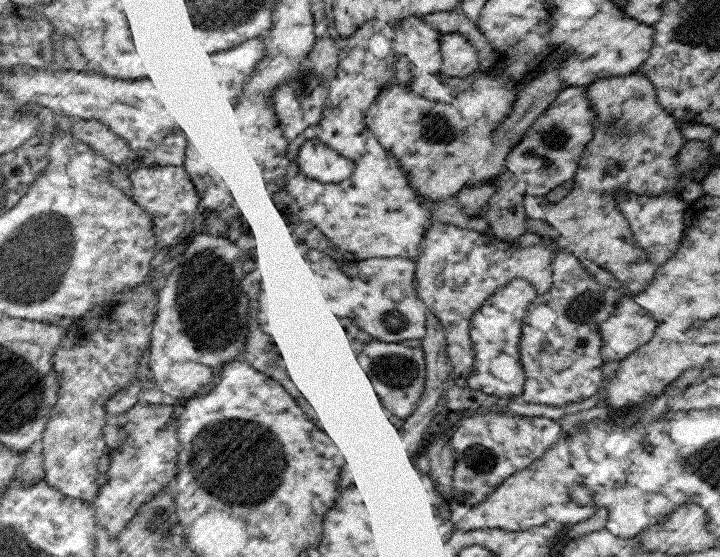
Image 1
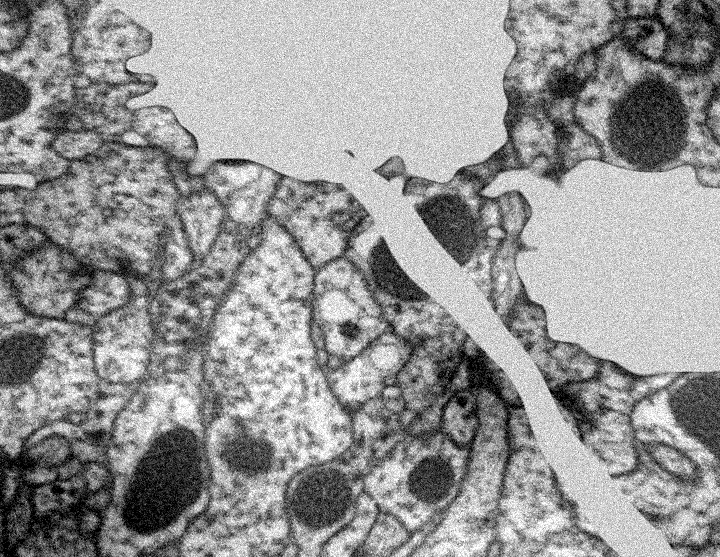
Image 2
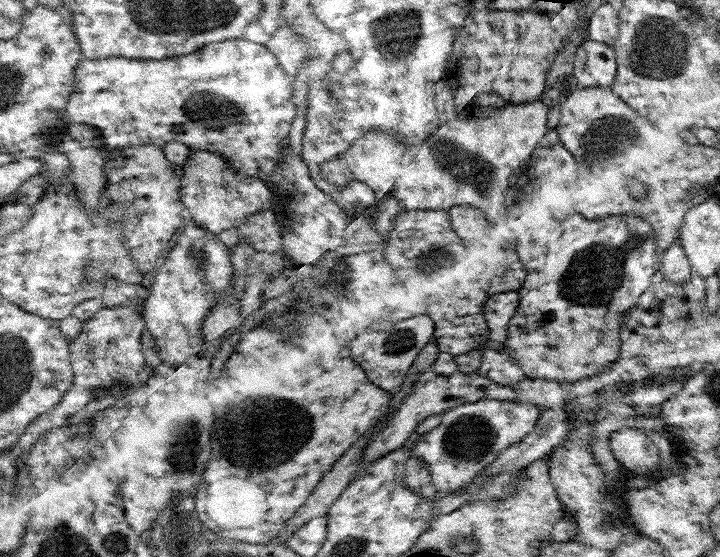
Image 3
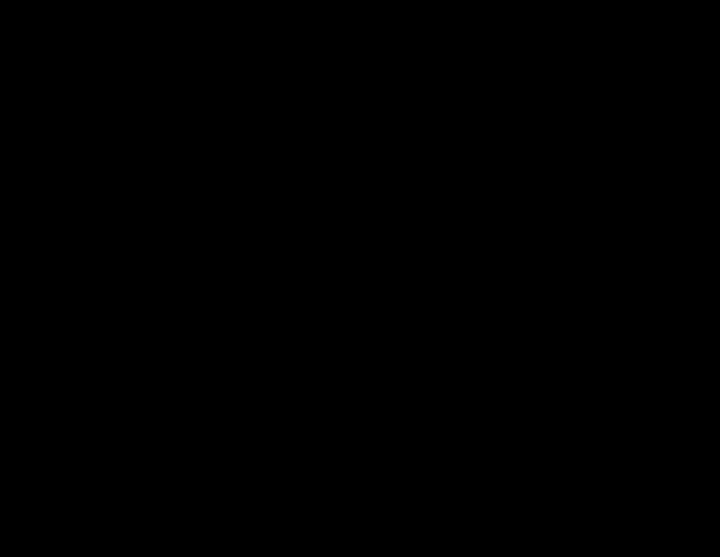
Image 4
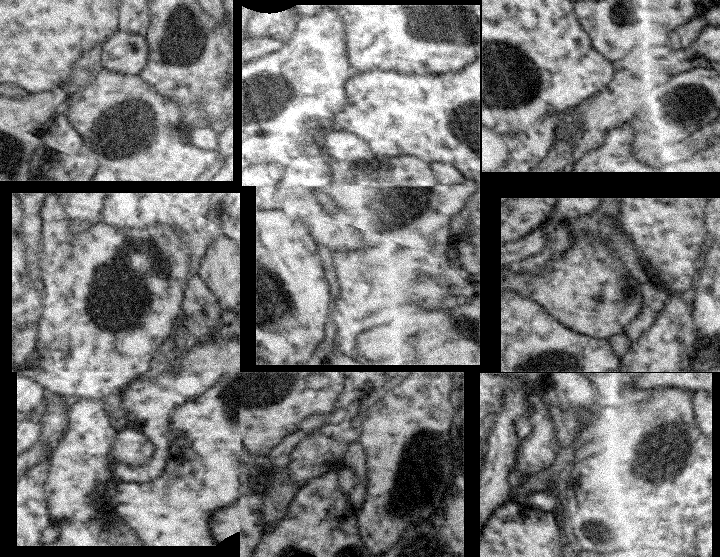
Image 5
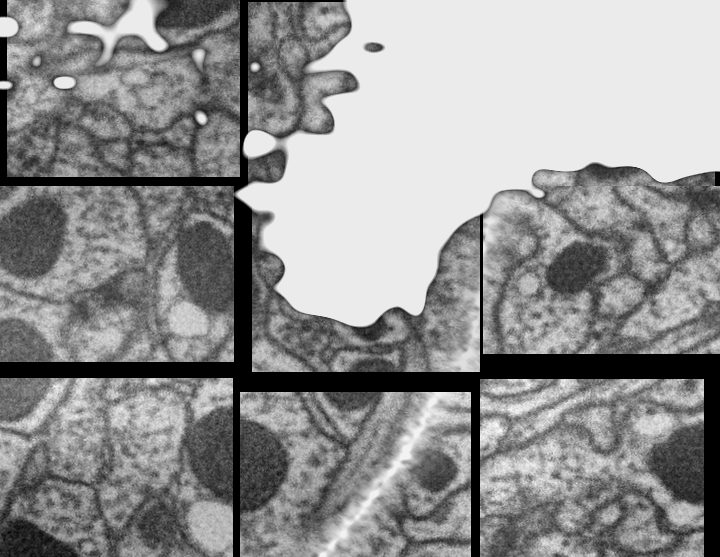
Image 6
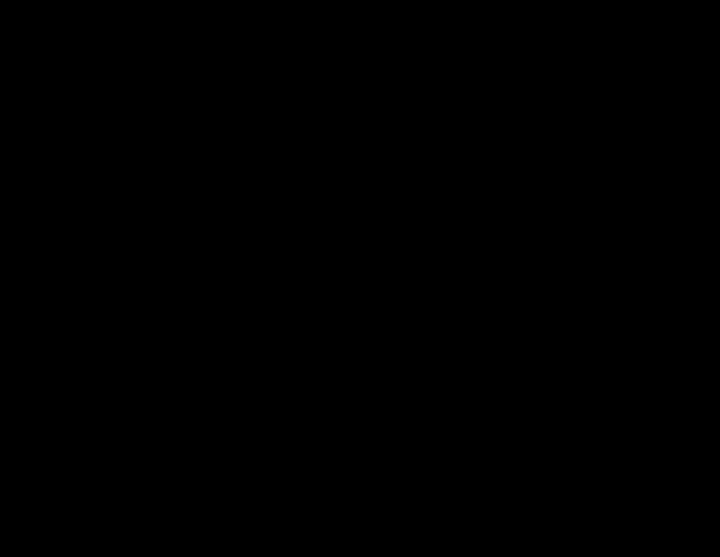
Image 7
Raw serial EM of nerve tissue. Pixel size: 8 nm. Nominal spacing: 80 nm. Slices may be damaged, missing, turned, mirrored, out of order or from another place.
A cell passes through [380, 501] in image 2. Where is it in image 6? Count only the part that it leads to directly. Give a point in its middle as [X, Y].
[442, 463]

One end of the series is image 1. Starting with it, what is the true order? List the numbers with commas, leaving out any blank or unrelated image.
1, 6, 3, 5, 2

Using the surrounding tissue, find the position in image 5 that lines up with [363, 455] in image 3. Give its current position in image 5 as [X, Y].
[594, 118]

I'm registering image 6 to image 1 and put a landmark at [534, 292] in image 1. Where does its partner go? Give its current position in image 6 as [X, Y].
[521, 255]

